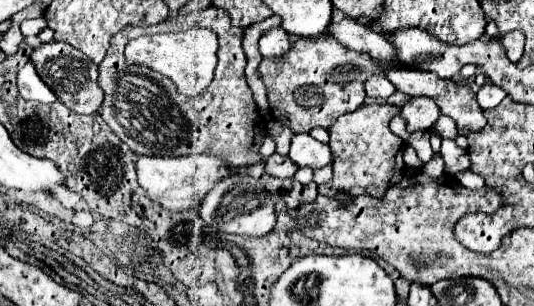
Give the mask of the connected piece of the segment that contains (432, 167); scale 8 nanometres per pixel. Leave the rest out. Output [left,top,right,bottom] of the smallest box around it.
[423,153,445,177]

